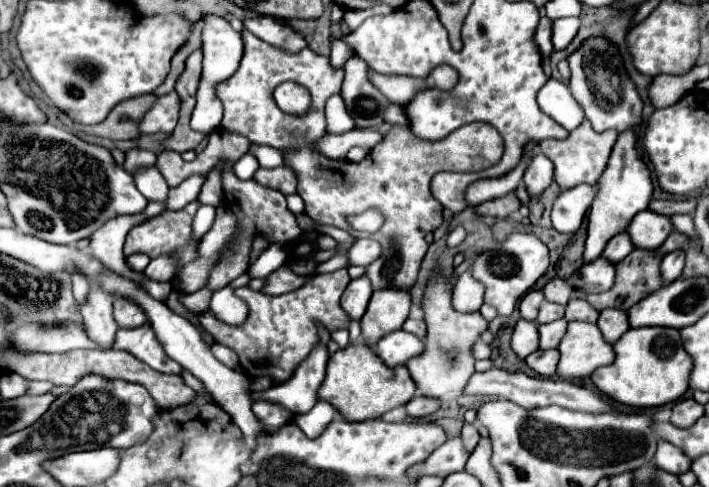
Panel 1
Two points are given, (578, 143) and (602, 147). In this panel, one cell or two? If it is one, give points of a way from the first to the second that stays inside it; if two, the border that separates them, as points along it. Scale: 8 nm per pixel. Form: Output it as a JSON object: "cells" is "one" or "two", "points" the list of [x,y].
{"cells":"one","points":[[600,148]]}

